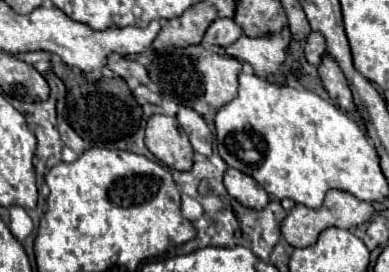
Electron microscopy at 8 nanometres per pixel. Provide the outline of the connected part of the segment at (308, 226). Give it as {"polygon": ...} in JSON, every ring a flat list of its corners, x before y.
{"polygon":[[331,189,327,191,327,197,325,197,325,203,319,207,319,209,309,209,305,205,295,205,287,217,283,219,283,225,281,225,281,235,283,239,291,245,291,247,309,247,317,241,319,233,327,227,341,227,341,229,355,229,357,225,369,221,373,213,373,205,371,203,365,203,365,201,359,201,355,199,351,193,345,193,345,191,337,191,337,189]]}

